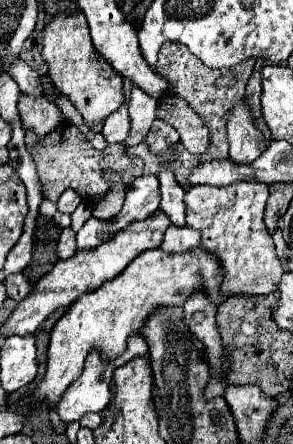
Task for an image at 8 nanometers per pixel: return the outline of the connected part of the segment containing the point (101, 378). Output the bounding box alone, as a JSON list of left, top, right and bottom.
[55,334,149,422]

